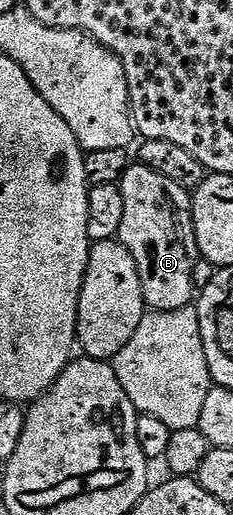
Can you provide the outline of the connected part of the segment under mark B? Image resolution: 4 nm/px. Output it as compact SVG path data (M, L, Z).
M139 161L130 165L127 173L123 173L119 186L123 193L123 225L119 225L117 239L129 250L131 257L135 257L135 265L139 269L139 285L143 285L146 308L149 311L174 311L190 306L195 299L193 278L199 258L193 224L192 194L179 189L175 181L155 173L155 169L147 169Z

